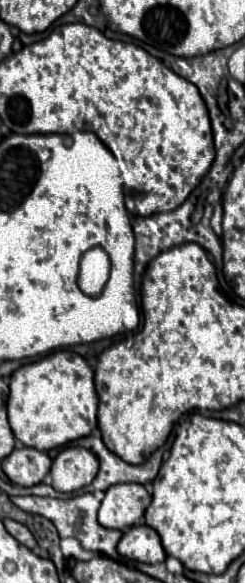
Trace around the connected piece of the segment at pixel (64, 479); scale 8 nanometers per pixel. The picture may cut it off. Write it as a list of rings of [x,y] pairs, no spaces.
[[[83,447],[63,449],[51,465],[51,487],[61,493],[77,491],[89,485],[99,471],[99,461],[95,453]]]

